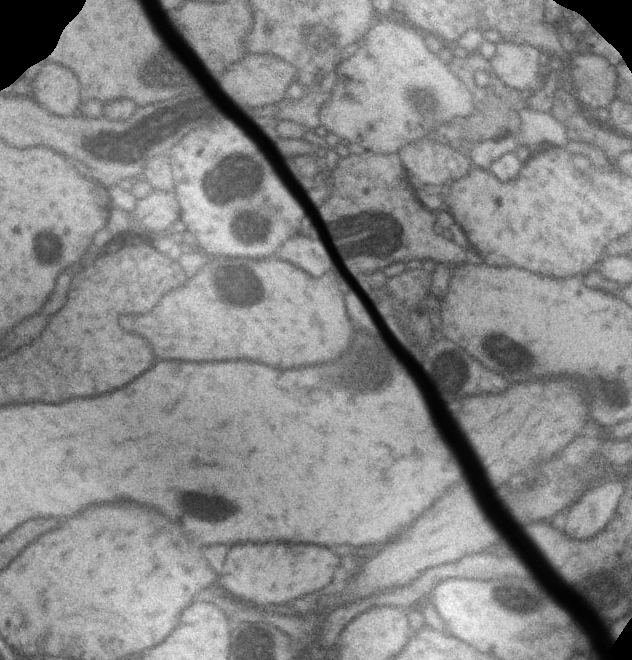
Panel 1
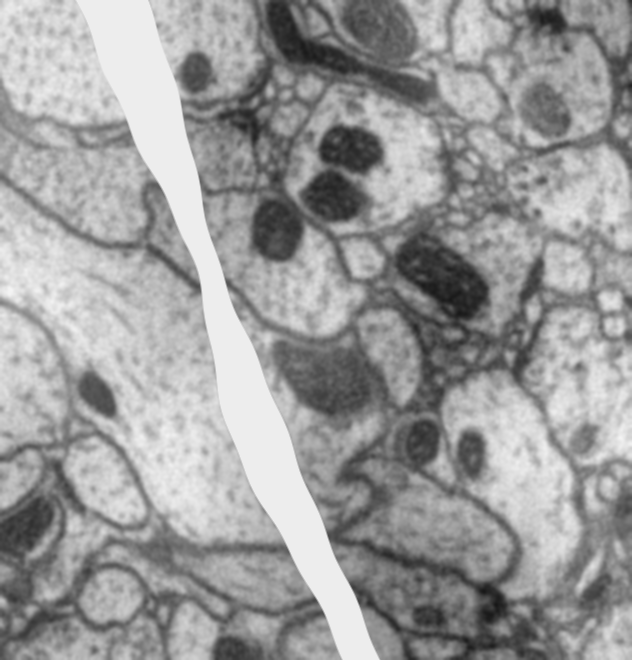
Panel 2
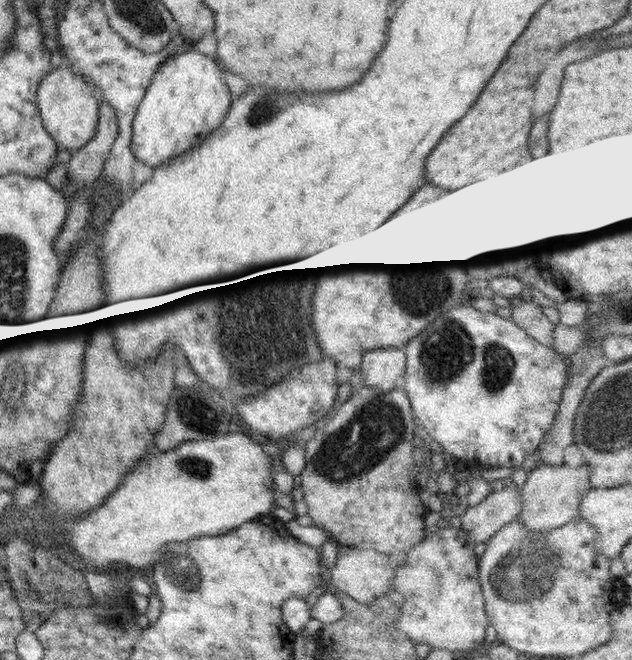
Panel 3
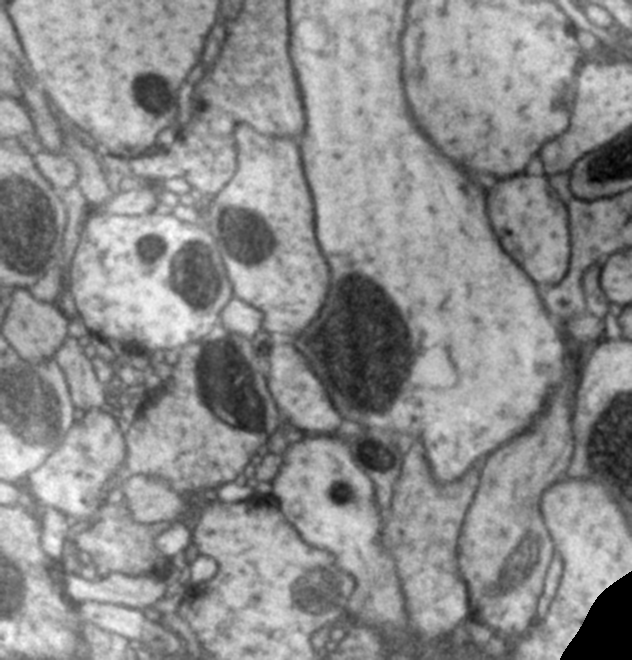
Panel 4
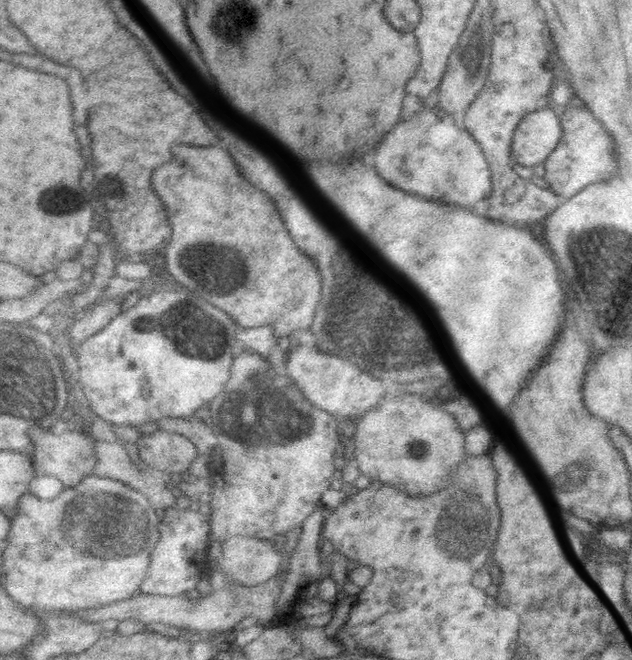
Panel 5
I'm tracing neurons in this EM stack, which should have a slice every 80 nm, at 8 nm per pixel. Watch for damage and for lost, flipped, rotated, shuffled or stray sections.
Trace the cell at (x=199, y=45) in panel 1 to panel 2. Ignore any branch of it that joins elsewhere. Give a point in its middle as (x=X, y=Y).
(x=476, y=28)

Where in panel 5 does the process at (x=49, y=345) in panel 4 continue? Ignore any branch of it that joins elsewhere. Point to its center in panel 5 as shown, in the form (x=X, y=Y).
(x=70, y=457)

